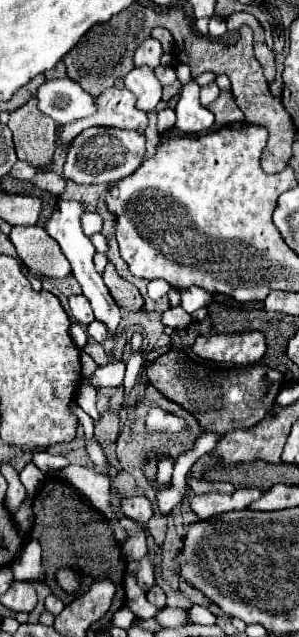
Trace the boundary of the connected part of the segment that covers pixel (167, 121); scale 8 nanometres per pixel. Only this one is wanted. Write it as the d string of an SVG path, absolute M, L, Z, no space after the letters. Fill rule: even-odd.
M164 107L157 113L157 129L159 134L163 134L164 131L168 131L172 125L174 125L174 111L170 107Z

